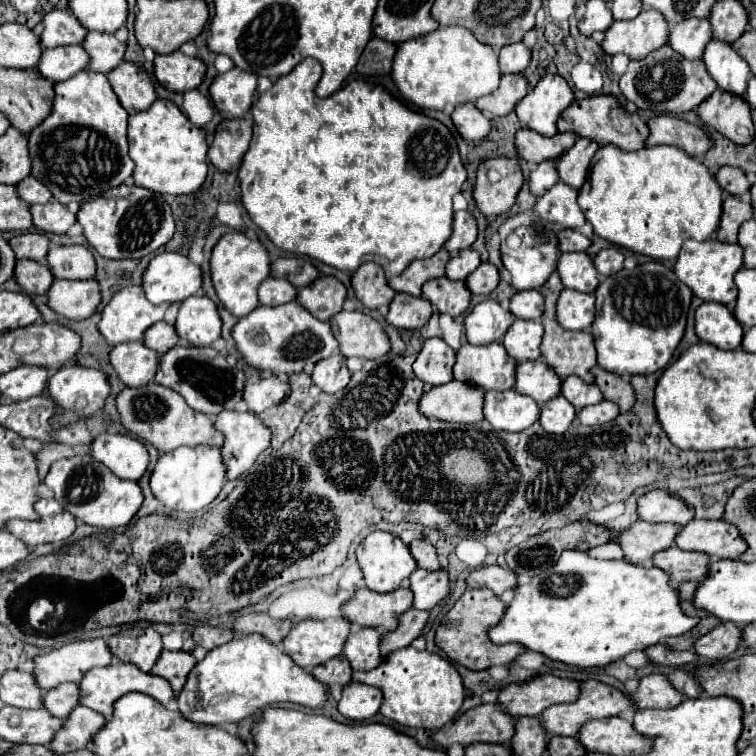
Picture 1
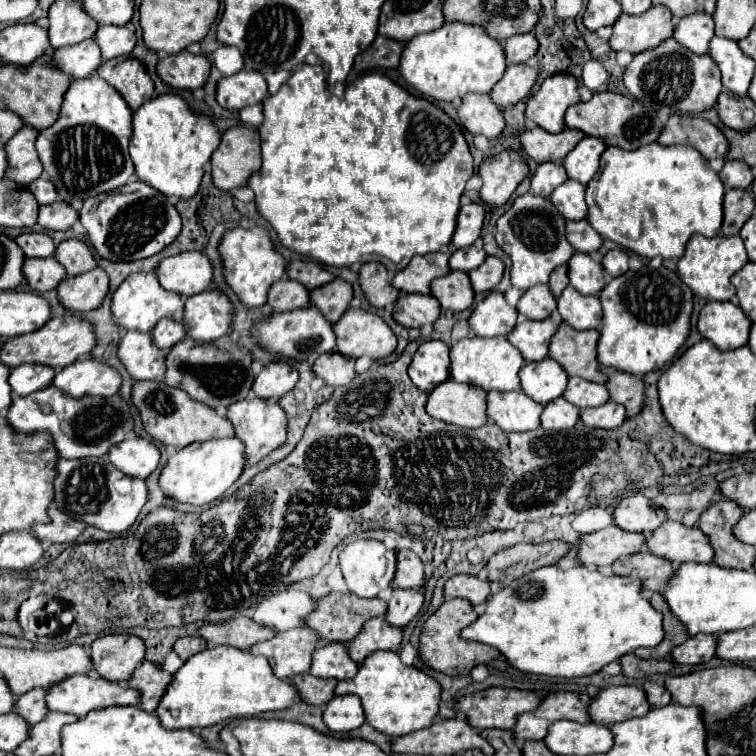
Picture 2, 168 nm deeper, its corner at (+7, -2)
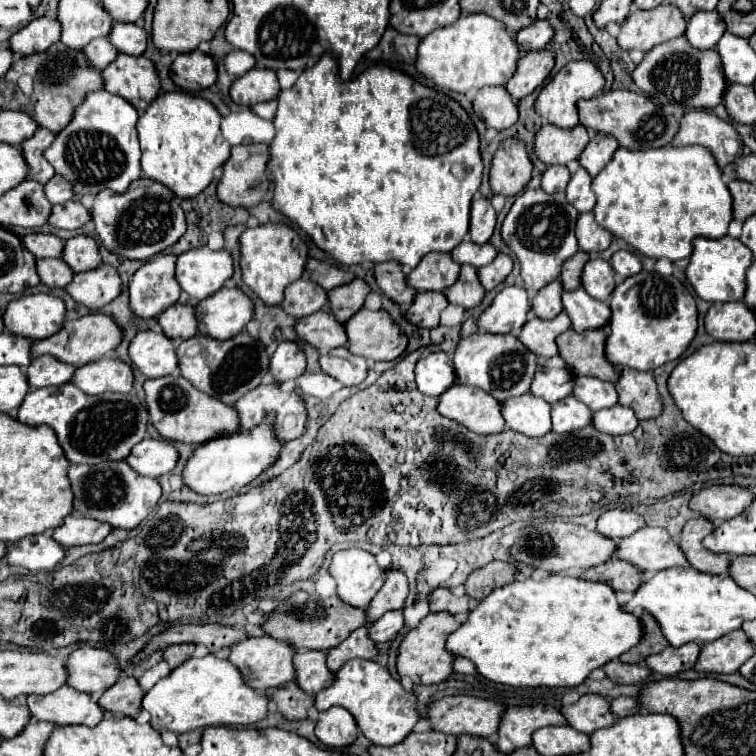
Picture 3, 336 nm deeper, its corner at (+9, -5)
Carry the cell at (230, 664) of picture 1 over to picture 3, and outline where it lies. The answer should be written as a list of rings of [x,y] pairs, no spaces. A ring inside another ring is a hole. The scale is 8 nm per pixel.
[[[210,653],[202,659],[192,657],[186,663],[172,669],[170,675],[160,679],[142,699],[142,709],[150,713],[150,725],[156,731],[174,733],[186,733],[210,725],[252,725],[266,717],[266,705],[266,695],[248,687],[240,671],[230,661],[218,659]]]

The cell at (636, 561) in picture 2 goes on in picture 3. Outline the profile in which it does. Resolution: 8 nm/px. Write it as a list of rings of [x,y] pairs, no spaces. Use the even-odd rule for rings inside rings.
[[[612,559],[612,561],[606,561],[606,563],[598,565],[598,567],[584,569],[580,579],[608,583],[614,591],[634,593],[640,587],[640,583],[642,583],[642,575],[644,573],[638,571],[634,565],[630,565],[628,561]]]

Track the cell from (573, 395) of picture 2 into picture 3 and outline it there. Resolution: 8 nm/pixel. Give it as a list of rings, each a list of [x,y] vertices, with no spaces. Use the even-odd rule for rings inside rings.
[[[576,377],[574,397],[586,403],[592,411],[614,407],[618,403],[618,393],[614,389],[614,383],[592,377]]]

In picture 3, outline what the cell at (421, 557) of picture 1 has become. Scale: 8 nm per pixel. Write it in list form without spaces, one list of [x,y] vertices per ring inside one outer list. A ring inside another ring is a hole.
[[[390,569],[386,573],[386,581],[384,581],[382,589],[376,593],[376,597],[372,599],[372,603],[366,609],[366,623],[374,623],[386,611],[402,609],[406,597],[408,597],[408,581],[406,581],[406,575],[402,571]]]

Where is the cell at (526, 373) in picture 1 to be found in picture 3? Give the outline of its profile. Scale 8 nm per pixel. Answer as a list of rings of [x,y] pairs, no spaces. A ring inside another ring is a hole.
[[[556,355],[548,361],[542,361],[542,365],[538,367],[538,371],[534,375],[530,391],[536,397],[546,399],[548,403],[556,403],[562,397],[572,395],[572,391],[574,391],[574,373],[564,363],[564,359],[560,355]]]

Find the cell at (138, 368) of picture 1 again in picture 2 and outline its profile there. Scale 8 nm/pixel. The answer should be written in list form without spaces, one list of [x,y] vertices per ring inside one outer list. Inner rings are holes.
[[[126,332],[118,344],[118,360],[124,364],[124,368],[128,370],[128,374],[134,380],[162,380],[164,376],[164,360],[166,360],[166,350],[158,350],[152,344],[150,334],[144,332]]]

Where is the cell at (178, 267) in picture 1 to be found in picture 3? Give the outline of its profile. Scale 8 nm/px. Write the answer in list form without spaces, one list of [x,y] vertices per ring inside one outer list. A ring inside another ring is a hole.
[[[206,245],[178,255],[176,279],[194,301],[202,301],[224,287],[234,275],[234,261],[230,251],[212,251]]]

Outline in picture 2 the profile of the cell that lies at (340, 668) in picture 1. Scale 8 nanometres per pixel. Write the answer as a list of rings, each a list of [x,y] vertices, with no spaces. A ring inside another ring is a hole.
[[[300,674],[292,678],[292,684],[298,688],[302,700],[316,704],[316,706],[324,706],[326,702],[332,700],[334,690],[336,690],[336,680],[320,680],[312,674]]]

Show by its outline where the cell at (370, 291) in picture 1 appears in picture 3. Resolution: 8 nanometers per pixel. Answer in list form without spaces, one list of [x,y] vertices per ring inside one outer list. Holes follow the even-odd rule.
[[[376,263],[374,275],[378,281],[378,287],[384,291],[386,297],[390,297],[394,303],[402,305],[404,309],[410,307],[410,303],[416,297],[416,291],[408,287],[406,275],[402,271],[400,263]]]

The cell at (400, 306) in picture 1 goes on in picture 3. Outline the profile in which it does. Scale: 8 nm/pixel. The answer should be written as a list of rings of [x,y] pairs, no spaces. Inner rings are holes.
[[[426,291],[426,293],[418,293],[414,303],[406,309],[406,317],[410,323],[418,325],[418,327],[438,327],[440,325],[440,313],[448,307],[448,299],[444,293],[434,293],[434,291]]]

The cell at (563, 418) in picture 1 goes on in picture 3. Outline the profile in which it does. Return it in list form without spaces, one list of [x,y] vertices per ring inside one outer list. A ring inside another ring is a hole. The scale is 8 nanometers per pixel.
[[[566,397],[552,405],[552,427],[556,433],[572,433],[592,425],[592,411],[578,399]]]

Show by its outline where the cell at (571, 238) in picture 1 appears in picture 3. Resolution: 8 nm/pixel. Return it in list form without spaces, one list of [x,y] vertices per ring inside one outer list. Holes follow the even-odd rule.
[[[586,213],[580,215],[576,221],[576,237],[578,237],[578,245],[582,251],[586,253],[602,253],[604,249],[608,249],[608,245],[612,243],[612,235],[610,231],[606,231],[604,227],[600,227],[594,219],[594,213]]]

